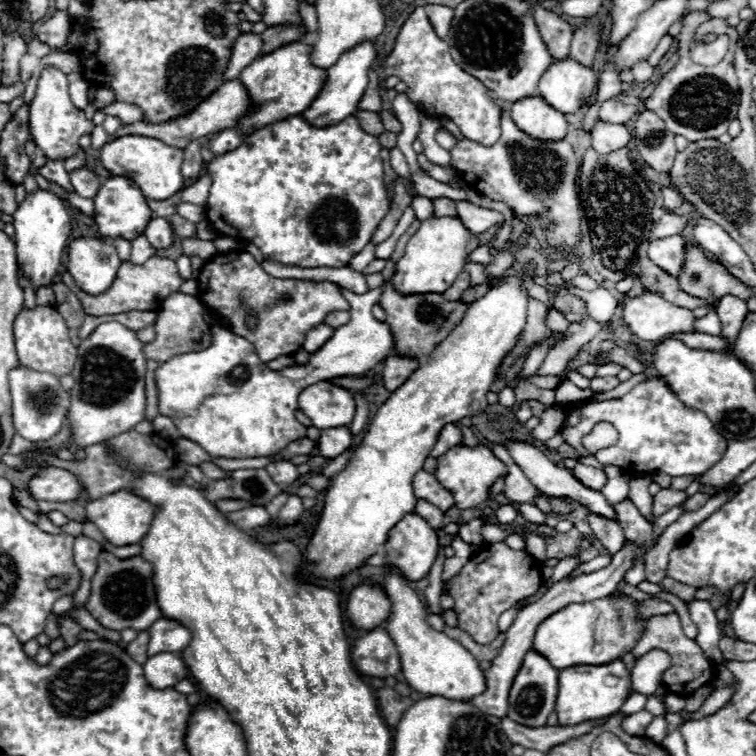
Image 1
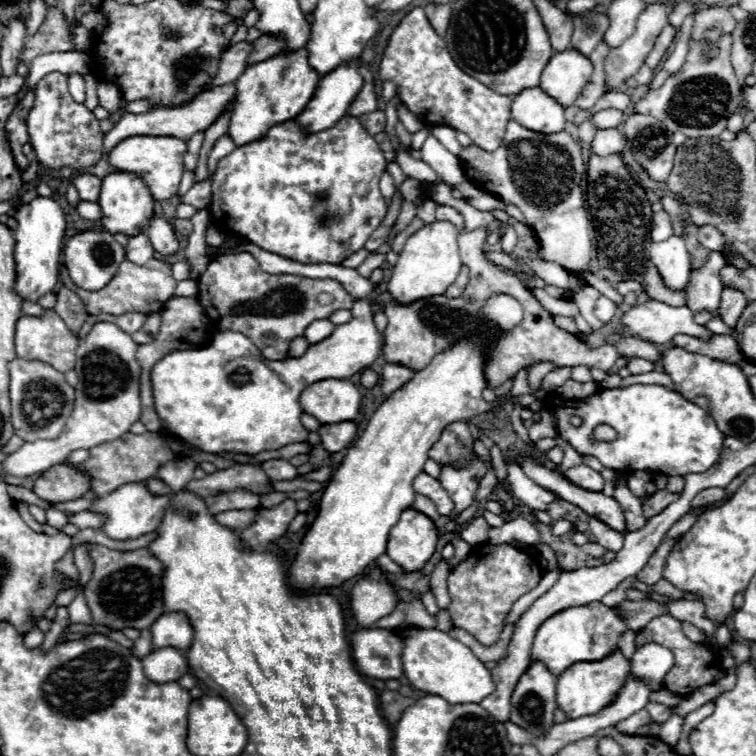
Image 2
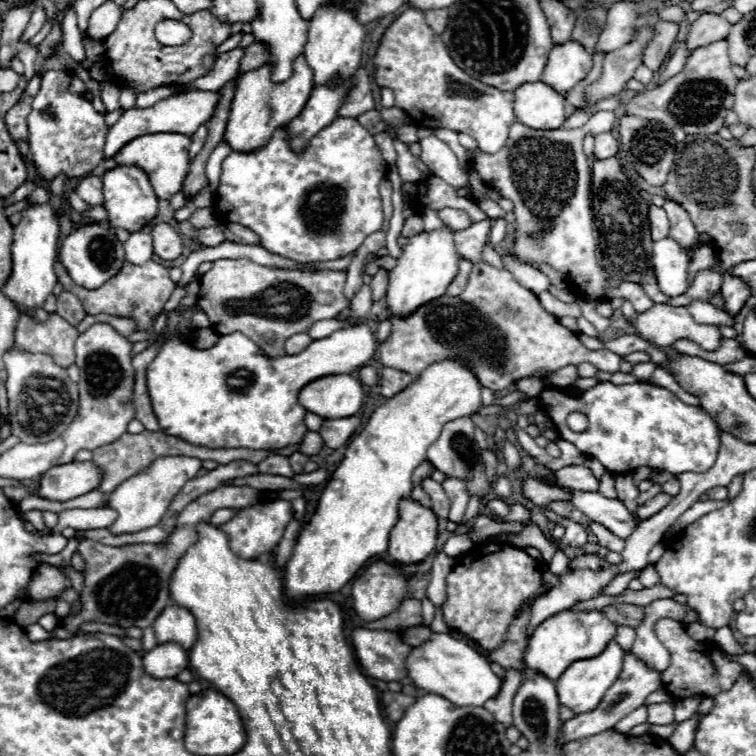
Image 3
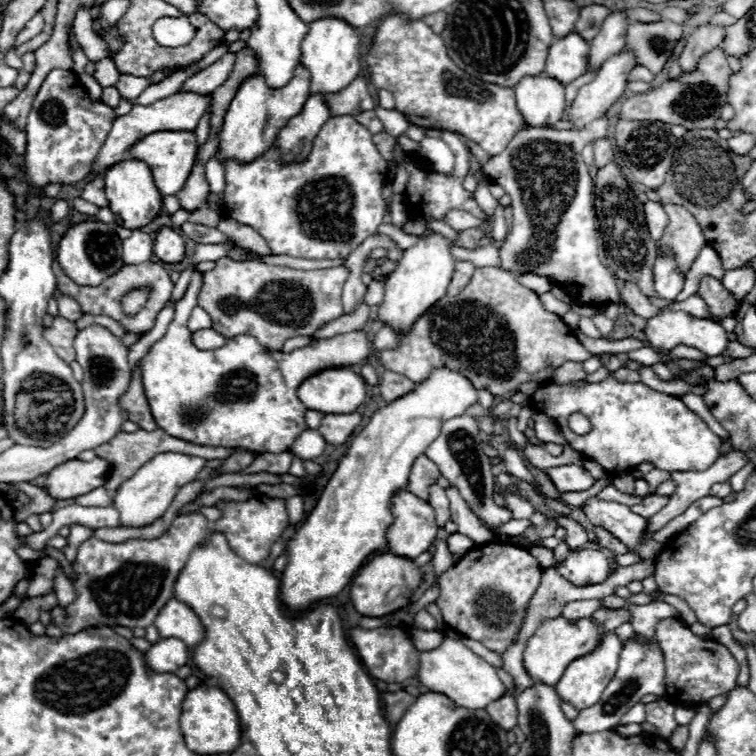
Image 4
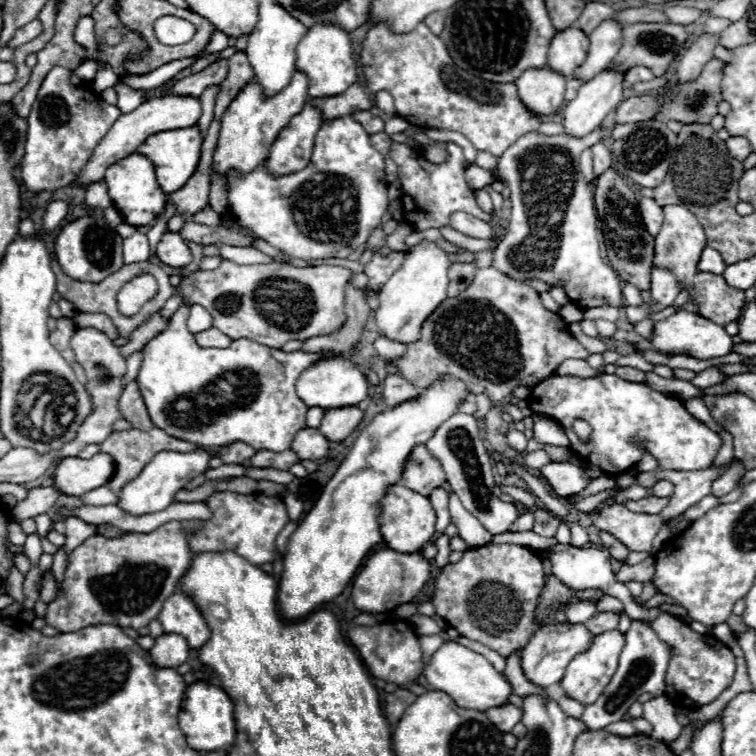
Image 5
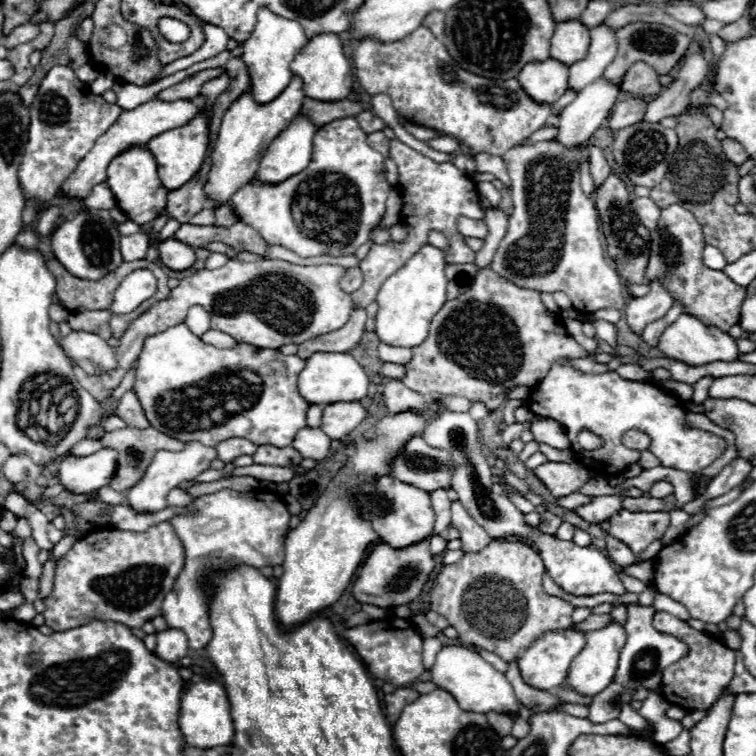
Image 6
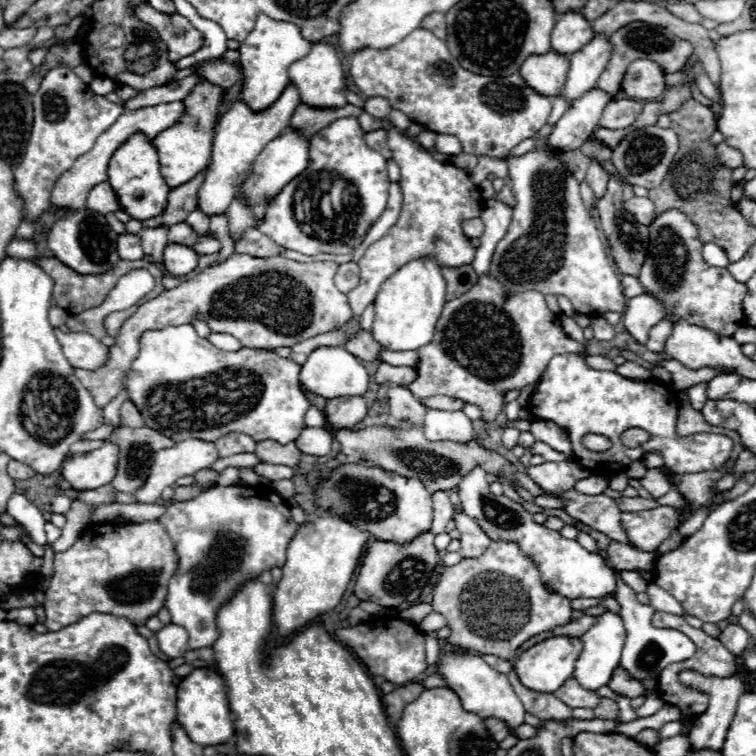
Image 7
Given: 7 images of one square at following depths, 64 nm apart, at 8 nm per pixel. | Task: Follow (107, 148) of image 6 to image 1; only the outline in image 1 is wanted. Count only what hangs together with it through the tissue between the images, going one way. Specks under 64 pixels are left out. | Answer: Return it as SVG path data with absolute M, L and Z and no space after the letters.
M236 78L234 82L224 82L220 86L218 92L214 92L206 102L202 102L202 106L198 106L198 110L194 110L194 114L186 116L186 118L178 118L174 122L168 124L158 124L158 126L146 126L142 120L132 124L132 126L120 126L120 130L116 132L116 136L112 138L120 138L120 136L128 136L128 134L140 134L140 136L154 136L158 140L164 140L170 146L178 146L178 148L186 148L192 140L198 140L202 136L220 132L220 130L228 130L232 126L236 126L236 122L240 118L246 116L246 112L250 110L250 98L246 88L242 86L242 82Z

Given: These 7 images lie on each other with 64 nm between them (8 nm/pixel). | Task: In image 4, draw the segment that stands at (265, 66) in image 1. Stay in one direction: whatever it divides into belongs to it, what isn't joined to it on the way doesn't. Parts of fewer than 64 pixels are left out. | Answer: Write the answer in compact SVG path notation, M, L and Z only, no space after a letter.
M298 62L292 80L282 88L268 88L262 74L248 76L242 82L242 88L238 88L238 94L234 96L234 102L226 112L220 134L220 150L218 150L220 160L226 162L228 158L238 158L240 162L252 162L254 158L258 158L258 154L264 154L274 144L278 130L284 128L290 118L302 112L308 96L310 96L310 72L302 62Z

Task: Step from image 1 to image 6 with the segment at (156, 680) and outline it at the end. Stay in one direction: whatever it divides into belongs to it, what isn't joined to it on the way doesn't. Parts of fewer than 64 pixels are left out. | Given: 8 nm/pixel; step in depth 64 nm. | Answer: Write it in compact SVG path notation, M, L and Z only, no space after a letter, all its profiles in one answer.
M164 630L162 634L156 634L156 650L154 654L168 664L180 662L188 654L188 640L186 634L180 630Z

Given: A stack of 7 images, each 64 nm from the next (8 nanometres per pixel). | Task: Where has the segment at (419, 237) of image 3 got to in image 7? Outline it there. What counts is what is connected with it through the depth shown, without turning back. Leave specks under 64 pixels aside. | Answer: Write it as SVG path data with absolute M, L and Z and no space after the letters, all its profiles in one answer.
M416 258L392 274L378 290L374 300L374 328L372 336L388 350L418 350L434 334L436 320L446 302L446 280L442 268L434 258Z

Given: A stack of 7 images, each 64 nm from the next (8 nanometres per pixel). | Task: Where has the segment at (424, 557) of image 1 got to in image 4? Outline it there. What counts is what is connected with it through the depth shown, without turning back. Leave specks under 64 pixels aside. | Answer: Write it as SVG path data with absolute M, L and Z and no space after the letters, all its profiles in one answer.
M408 490L394 494L394 526L390 526L388 550L396 556L414 560L436 540L436 516L428 502L422 502Z

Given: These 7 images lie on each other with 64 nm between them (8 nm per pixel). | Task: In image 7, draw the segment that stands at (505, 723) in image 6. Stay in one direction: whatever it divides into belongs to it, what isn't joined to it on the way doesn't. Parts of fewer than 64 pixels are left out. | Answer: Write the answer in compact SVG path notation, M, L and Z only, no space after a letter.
M486 718L486 726L490 730L490 736L496 742L502 742L506 736L510 736L510 728L502 720L498 720L498 718Z

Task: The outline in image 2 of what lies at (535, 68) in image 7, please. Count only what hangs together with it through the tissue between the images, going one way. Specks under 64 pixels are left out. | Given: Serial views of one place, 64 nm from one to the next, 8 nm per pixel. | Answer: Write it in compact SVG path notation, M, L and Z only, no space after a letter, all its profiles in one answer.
M530 88L512 100L512 120L540 134L556 134L566 128L564 108L540 88Z

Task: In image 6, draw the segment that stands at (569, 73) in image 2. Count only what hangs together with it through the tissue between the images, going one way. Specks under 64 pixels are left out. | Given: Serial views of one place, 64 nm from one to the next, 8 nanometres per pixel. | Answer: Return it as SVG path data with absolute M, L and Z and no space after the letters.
M578 20L562 22L556 26L552 44L550 44L550 58L572 66L574 62L582 60L588 52L590 44L590 30L582 26Z

